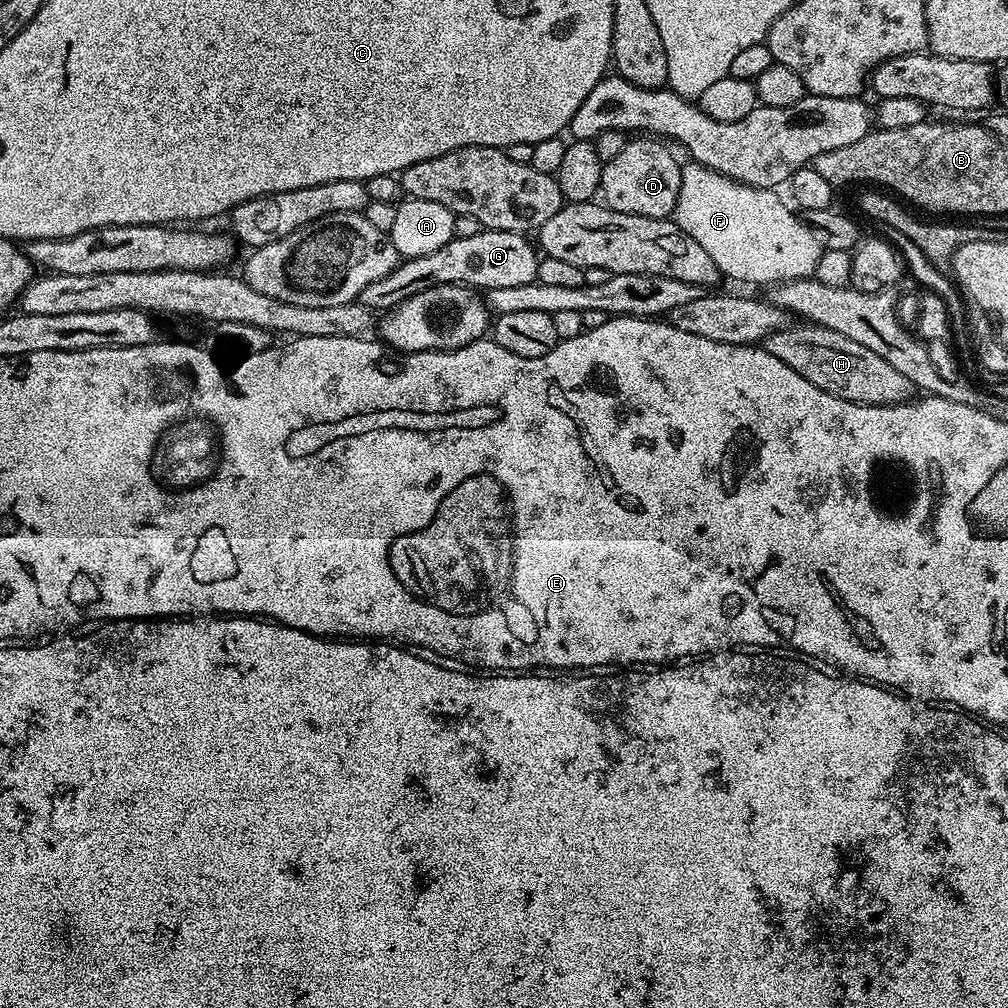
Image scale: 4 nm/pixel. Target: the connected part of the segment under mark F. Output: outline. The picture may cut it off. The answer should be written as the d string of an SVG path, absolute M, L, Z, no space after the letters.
M688 162L681 167L682 186L678 190L678 202L674 219L680 229L710 258L714 258L714 266L725 277L732 280L745 280L748 284L784 284L787 280L806 280L815 273L818 258L822 251L819 236L800 220L776 197L777 193L770 188L755 188L749 184L739 184L729 176L718 174L702 164Z

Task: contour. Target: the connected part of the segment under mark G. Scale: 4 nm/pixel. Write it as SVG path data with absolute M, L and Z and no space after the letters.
M491 230L473 234L470 238L453 236L450 242L446 242L446 246L442 246L442 250L434 250L434 254L422 254L422 258L401 259L400 265L390 274L386 274L386 278L378 278L378 282L370 282L370 286L362 290L358 298L359 303L373 310L379 310L379 308L391 310L407 296L413 296L415 292L421 292L423 288L433 288L435 284L465 284L467 288L487 290L498 286L526 286L537 283L536 275L541 257L533 241L531 244L528 240L531 239L519 232L493 232Z

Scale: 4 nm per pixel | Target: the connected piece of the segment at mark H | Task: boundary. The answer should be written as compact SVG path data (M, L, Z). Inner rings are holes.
M800 322L797 328L789 326L783 328L781 332L770 334L763 340L762 347L770 354L774 354L774 358L786 362L786 366L790 366L790 370L794 370L794 374L802 374L802 378L806 378L806 382L814 382L814 386L843 400L849 400L855 404L899 404L913 399L914 389L910 378L898 374L898 370L894 370L894 366L890 366L890 362L886 362L886 358L878 358L878 354L874 354L874 350L868 349L867 346L861 346L858 342L846 338L846 334L838 334L829 328L819 328L817 324Z

